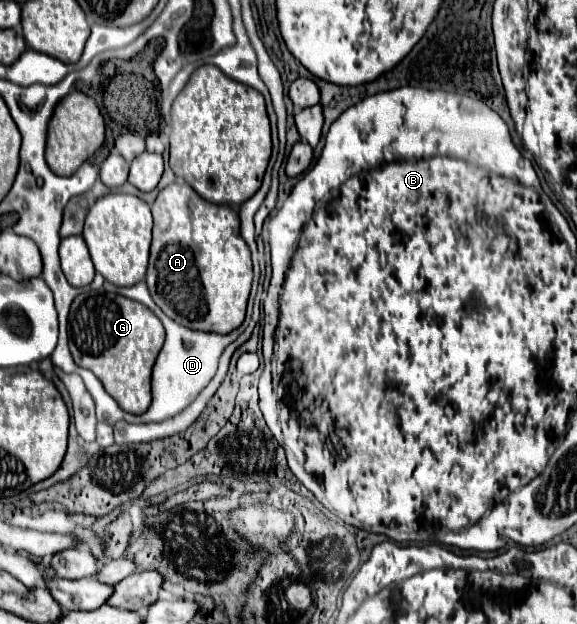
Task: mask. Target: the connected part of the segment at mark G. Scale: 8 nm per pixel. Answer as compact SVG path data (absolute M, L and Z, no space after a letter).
M106 291L80 293L68 313L68 341L76 365L90 369L126 413L144 413L152 401L150 373L164 343L160 319L142 303Z

